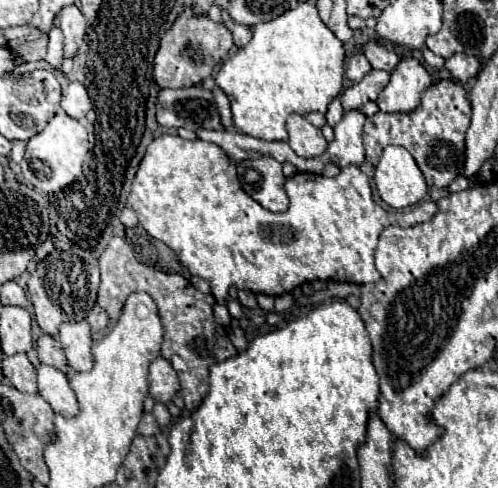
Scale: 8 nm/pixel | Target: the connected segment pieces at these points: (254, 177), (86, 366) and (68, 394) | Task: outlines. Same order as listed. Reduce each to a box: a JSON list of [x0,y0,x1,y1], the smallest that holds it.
[[236,157,288,213],[60,321,94,371],[38,365,78,417]]

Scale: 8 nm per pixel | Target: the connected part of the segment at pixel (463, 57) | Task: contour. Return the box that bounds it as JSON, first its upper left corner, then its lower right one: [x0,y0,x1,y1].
[446,53,482,83]

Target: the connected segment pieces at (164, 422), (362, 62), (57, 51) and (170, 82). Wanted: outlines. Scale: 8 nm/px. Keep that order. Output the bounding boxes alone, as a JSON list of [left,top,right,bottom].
[[154,403,172,427],[346,53,370,83],[46,27,62,67],[154,9,234,89]]

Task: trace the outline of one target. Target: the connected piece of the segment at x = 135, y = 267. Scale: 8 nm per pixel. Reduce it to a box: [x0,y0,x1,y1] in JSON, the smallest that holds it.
[98,237,238,411]

